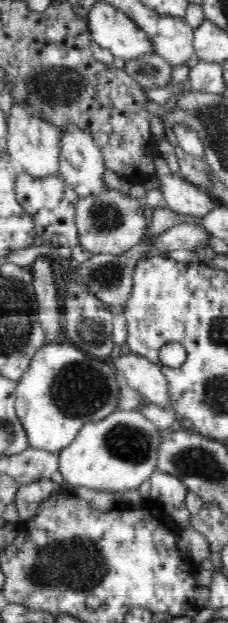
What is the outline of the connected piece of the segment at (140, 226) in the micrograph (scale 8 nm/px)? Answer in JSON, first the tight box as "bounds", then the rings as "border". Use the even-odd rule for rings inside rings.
{"bounds":[75,188,148,255],"border":[[[109,188],[97,196],[79,198],[75,224],[78,228],[78,244],[93,254],[120,255],[138,245],[148,229],[148,221],[144,216],[144,202],[131,197],[129,193],[122,194],[116,189]]]}

